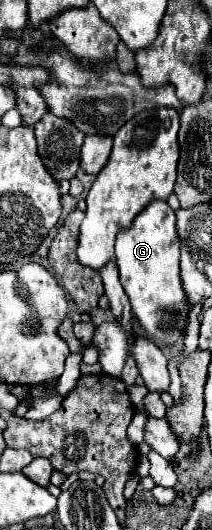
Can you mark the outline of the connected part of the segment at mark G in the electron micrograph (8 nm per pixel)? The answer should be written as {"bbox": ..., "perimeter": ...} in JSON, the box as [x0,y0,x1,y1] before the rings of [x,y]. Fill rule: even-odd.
{"bbox":[116,201,190,347],"perimeter":[[[152,201],[134,219],[130,229],[122,231],[116,239],[116,267],[120,283],[130,299],[132,313],[140,321],[148,339],[166,347],[182,341],[190,313],[180,281],[180,243],[176,215],[166,201]]]}

